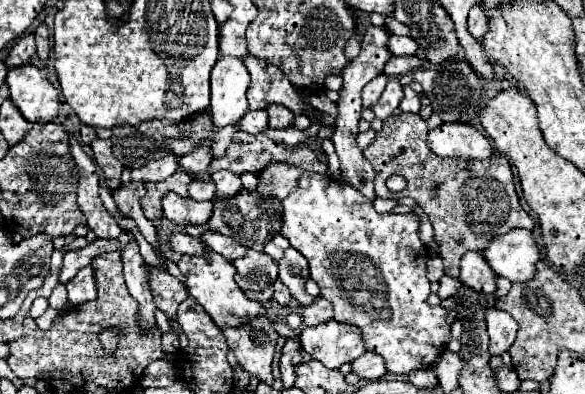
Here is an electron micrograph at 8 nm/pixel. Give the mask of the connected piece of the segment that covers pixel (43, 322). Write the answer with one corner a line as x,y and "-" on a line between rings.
49,308
43,316
39,316
35,322
37,322
37,326
41,328
41,330
49,330
51,326
53,326
53,322
55,322
55,318
57,318
57,310
53,310
53,308

